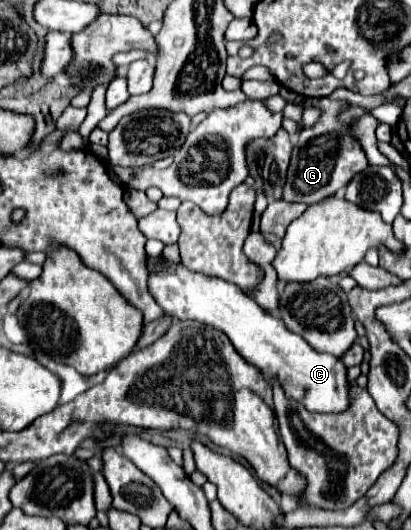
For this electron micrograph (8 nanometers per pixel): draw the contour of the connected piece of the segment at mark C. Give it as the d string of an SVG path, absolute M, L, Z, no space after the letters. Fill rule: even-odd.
M148 256L146 266L148 290L166 314L180 320L196 320L224 332L234 348L250 364L262 370L266 380L276 376L282 382L286 396L304 402L310 412L342 412L348 408L346 366L336 356L310 348L302 336L286 330L280 318L264 312L250 296L238 290L238 286L222 278L198 274L182 266L182 262L168 262L160 256Z

